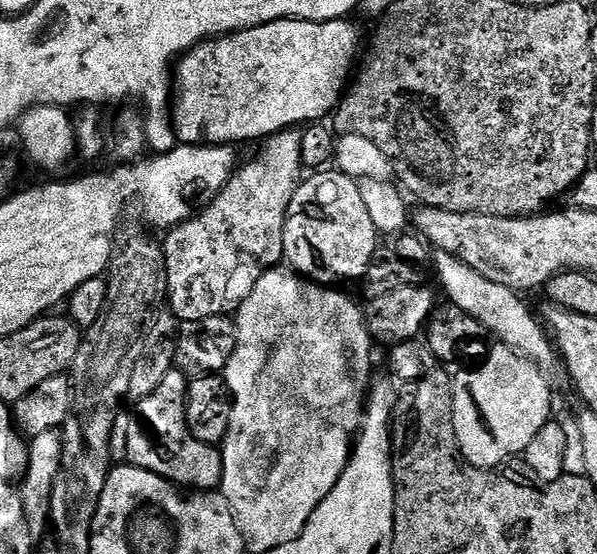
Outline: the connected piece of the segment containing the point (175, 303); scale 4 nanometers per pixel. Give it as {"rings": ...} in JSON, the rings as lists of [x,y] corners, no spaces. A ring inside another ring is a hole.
{"rings":[[[298,128],[271,134],[257,147],[258,155],[251,162],[243,161],[223,184],[222,190],[206,202],[208,204],[203,208],[202,215],[200,210],[197,216],[191,216],[187,222],[180,223],[167,233],[170,235],[164,241],[166,298],[168,309],[174,313],[175,318],[191,322],[237,311],[252,288],[256,288],[256,280],[260,280],[264,272],[275,269],[283,261],[286,213],[292,204],[292,196],[296,196],[296,188],[304,180],[300,156],[301,139],[302,130]]]}

